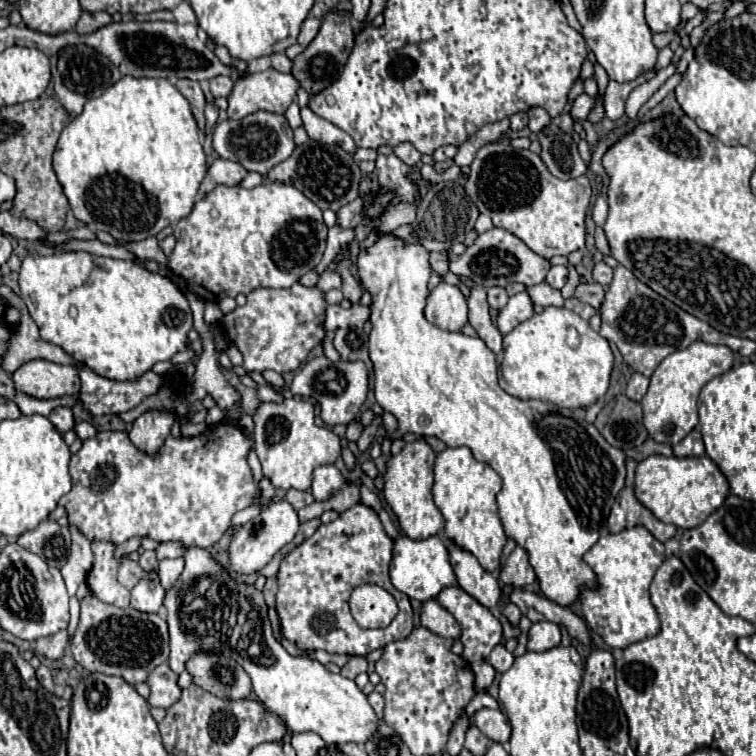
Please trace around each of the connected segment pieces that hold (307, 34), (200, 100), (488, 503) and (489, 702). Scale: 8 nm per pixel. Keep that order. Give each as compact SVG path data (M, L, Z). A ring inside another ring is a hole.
M309 16L309 18L303 22L303 26L301 26L301 32L299 32L297 42L295 42L293 46L289 46L289 48L285 50L285 54L287 54L291 60L293 60L297 54L301 54L301 52L309 46L309 42L317 36L319 26L321 26L321 20L315 18L315 16Z
M181 78L177 80L177 90L189 100L191 104L191 112L199 124L199 128L205 128L205 116L203 116L203 110L205 110L205 96L203 96L203 90L199 86L199 82L191 82L187 78Z
M467 446L447 448L437 454L433 500L445 518L445 536L461 550L471 552L487 572L501 568L501 552L507 540L495 506L499 490L499 474L489 464L475 460Z
M477 692L477 694L471 698L471 702L467 704L465 712L467 712L467 716L471 718L471 714L475 714L475 710L479 710L479 708L483 708L483 706L487 706L487 708L491 709L499 708L497 700L495 700L489 692Z

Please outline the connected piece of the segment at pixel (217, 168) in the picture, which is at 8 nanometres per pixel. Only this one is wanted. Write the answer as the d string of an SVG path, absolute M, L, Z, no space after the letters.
M217 158L209 166L209 170L207 170L207 174L199 186L199 192L209 194L215 186L221 186L221 184L223 186L237 186L245 176L247 176L247 170L243 170L243 166L239 166L237 162Z

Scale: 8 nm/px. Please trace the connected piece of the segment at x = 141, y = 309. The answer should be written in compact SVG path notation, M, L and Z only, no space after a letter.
M55 252L51 256L27 256L21 264L21 272L19 272L19 288L21 288L21 298L25 302L25 306L29 308L29 314L33 318L33 322L39 326L39 334L45 342L61 346L67 354L71 354L73 360L77 362L85 362L95 374L109 378L109 380L135 380L137 376L149 372L153 368L153 364L163 362L163 360L171 360L177 352L183 352L189 344L189 330L193 328L193 316L191 316L191 308L187 298L181 294L181 290L165 276L161 274L153 274L129 260L115 260L115 258L101 258L101 256L93 256L89 252Z

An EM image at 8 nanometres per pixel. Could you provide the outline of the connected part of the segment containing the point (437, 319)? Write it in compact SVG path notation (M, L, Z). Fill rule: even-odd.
M441 282L427 298L425 318L441 330L459 332L467 324L467 300L459 288Z

